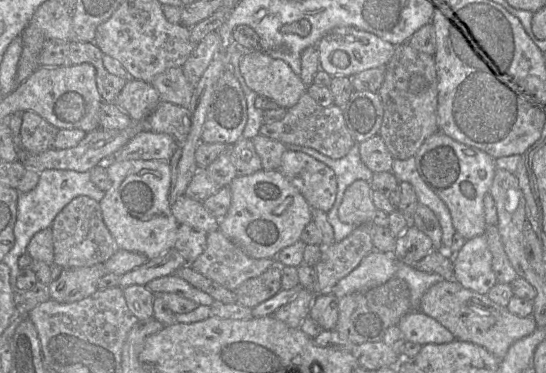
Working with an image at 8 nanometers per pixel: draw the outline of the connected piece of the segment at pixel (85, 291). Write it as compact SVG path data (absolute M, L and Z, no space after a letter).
M104 263L90 267L65 268L49 285L49 295L62 304L78 302L97 291L97 283L107 274Z

